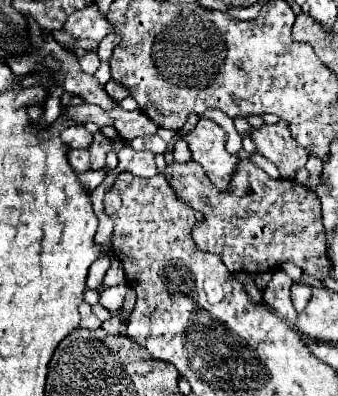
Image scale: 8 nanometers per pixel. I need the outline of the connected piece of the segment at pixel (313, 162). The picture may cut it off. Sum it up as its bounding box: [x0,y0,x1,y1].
[306,155,322,189]

